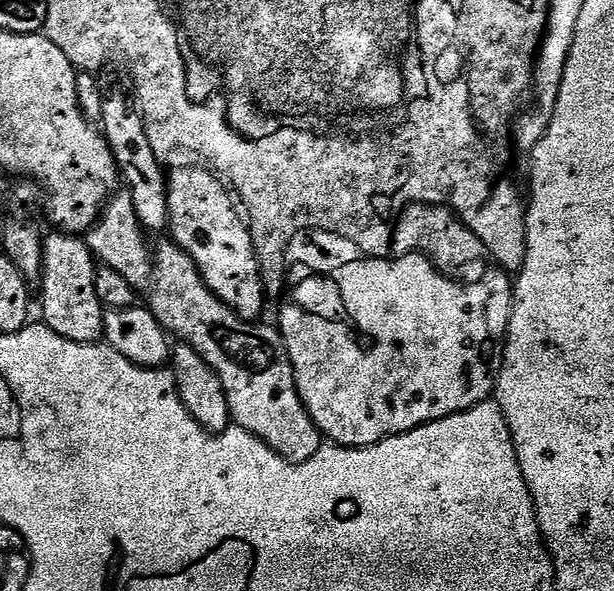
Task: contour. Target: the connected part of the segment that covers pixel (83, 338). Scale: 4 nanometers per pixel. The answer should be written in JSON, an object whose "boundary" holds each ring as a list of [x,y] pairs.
{"boundary":[[[52,234],[43,237],[44,267],[38,277],[40,288],[44,291],[44,324],[54,334],[62,334],[70,342],[94,344],[104,340],[105,305],[100,305],[100,296],[96,293],[96,268],[98,261],[92,255],[87,243],[76,234]]]}

